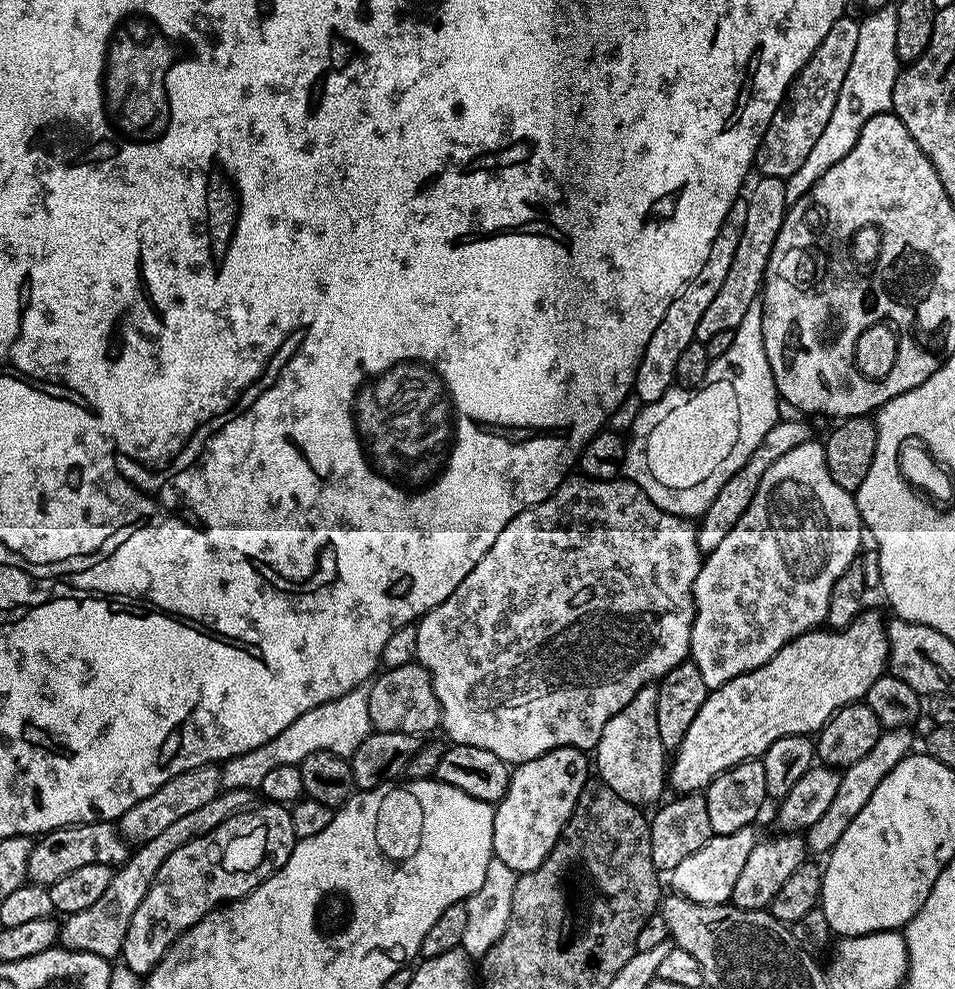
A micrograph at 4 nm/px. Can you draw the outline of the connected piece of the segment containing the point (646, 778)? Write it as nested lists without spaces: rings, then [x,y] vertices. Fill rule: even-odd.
[[[648,684],[602,730],[602,738],[598,738],[594,749],[594,772],[599,783],[610,786],[618,798],[637,806],[655,805],[666,788],[666,749],[662,746],[662,738],[658,738],[658,687]]]

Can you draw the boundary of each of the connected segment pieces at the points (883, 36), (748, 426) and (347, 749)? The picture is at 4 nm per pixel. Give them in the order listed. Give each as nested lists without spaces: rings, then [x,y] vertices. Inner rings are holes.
[[[895,7],[878,8],[869,11],[859,21],[858,47],[854,49],[854,62],[850,62],[850,70],[846,70],[846,82],[842,82],[842,90],[838,94],[838,102],[834,106],[834,114],[830,114],[830,122],[826,122],[826,130],[814,142],[814,150],[806,157],[806,162],[786,180],[786,198],[789,202],[802,198],[834,166],[834,162],[842,162],[860,137],[862,126],[870,122],[878,114],[889,111],[892,107],[894,82],[902,65],[896,56],[898,42],[898,18]]]
[[[757,302],[750,306],[750,310],[746,310],[746,315],[734,332],[734,342],[730,342],[730,350],[726,350],[722,358],[709,363],[704,383],[689,395],[692,396],[689,400],[676,400],[672,408],[668,402],[645,404],[632,423],[626,440],[622,472],[648,495],[654,506],[675,516],[703,516],[710,502],[714,502],[714,494],[718,494],[718,490],[726,486],[731,476],[742,470],[742,466],[746,466],[746,458],[750,458],[750,454],[758,450],[758,442],[762,442],[762,438],[770,434],[777,420],[801,419],[801,412],[790,406],[790,402],[781,400],[777,393],[762,338],[763,309],[763,303]]]
[[[361,686],[342,694],[342,698],[326,702],[306,714],[302,714],[282,734],[270,738],[262,746],[250,750],[246,754],[238,754],[234,758],[223,761],[220,768],[220,783],[224,788],[259,789],[262,778],[274,770],[279,764],[300,764],[306,754],[315,752],[333,752],[345,758],[351,758],[354,750],[366,742],[366,738],[374,731],[370,722],[370,702],[368,688]]]

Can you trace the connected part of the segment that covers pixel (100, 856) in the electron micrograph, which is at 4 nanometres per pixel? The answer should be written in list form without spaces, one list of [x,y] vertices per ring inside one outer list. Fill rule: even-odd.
[[[112,822],[94,824],[68,824],[45,832],[33,843],[28,859],[28,880],[34,884],[50,886],[64,878],[66,874],[81,869],[91,863],[104,863],[119,866],[128,861],[130,845],[120,834],[119,827]]]

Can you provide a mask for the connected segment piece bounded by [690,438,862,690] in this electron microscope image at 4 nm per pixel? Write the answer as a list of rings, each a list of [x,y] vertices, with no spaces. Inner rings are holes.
[[[813,438],[802,442],[802,446],[794,446],[794,450],[782,454],[766,474],[762,474],[762,482],[758,482],[758,490],[742,518],[718,542],[718,546],[712,552],[703,557],[698,578],[694,582],[692,597],[696,613],[692,619],[692,629],[690,630],[690,658],[698,666],[698,671],[702,673],[702,682],[706,682],[709,690],[720,688],[726,682],[734,678],[746,675],[747,672],[753,672],[756,668],[761,668],[782,646],[786,646],[794,638],[798,638],[804,632],[813,631],[817,626],[823,625],[828,618],[828,607],[830,606],[830,590],[834,590],[834,582],[842,578],[846,569],[857,563],[860,552],[860,532],[862,525],[860,523],[860,511],[856,505],[856,497],[853,493],[847,492],[838,486],[830,476],[830,470],[827,468],[826,454],[824,453],[823,443],[819,439]]]

